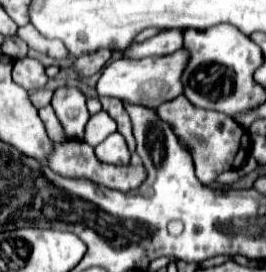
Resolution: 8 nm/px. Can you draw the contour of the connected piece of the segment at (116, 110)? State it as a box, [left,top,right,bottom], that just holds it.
[99,97,135,151]

